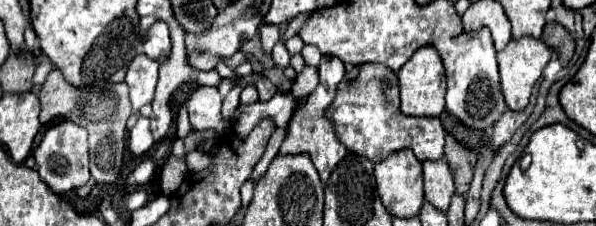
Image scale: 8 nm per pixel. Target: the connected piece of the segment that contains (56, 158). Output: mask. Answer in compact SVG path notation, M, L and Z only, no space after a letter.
M71 121L55 123L47 133L43 135L39 147L33 151L33 157L37 161L37 171L41 179L49 185L51 191L57 195L63 195L67 191L75 191L83 187L89 181L89 143L87 143L87 131Z

